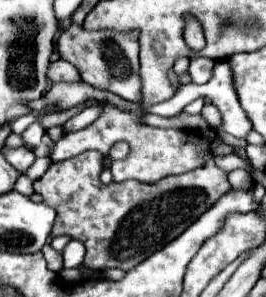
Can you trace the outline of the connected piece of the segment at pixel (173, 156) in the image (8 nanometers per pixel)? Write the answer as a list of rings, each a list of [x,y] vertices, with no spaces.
[[[88,100],[84,104],[102,104],[104,112],[94,120],[94,122],[78,132],[64,134],[55,143],[50,156],[52,162],[59,162],[68,159],[68,156],[76,156],[87,150],[98,150],[104,156],[108,156],[112,144],[118,140],[130,142],[130,156],[124,160],[112,160],[110,170],[114,182],[124,182],[124,180],[138,180],[138,182],[158,182],[164,176],[170,174],[184,174],[188,170],[204,166],[204,146],[198,136],[186,136],[184,130],[170,130],[170,128],[154,128],[146,126],[142,122],[142,114],[136,112],[124,112],[116,108],[110,102],[98,102],[98,100]]]

